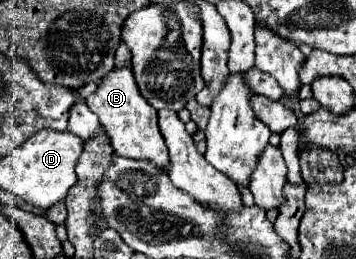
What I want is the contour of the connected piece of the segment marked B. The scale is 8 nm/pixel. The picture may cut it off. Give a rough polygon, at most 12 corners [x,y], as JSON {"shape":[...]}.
{"shape":[[130,67],[108,71],[86,105],[116,155],[166,169],[158,113]]}

